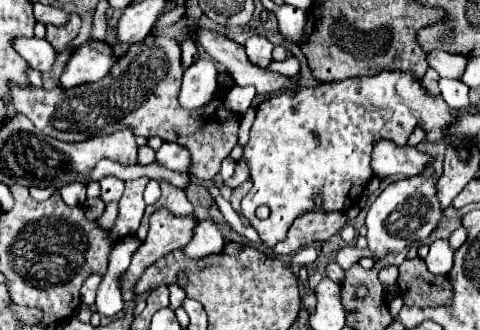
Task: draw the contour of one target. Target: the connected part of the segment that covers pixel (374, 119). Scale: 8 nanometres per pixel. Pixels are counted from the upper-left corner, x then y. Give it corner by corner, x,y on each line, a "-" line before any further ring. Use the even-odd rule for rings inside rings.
384,71
372,77
356,77
338,83
322,83
316,89
300,87
296,93
284,93
280,97
272,97
258,105
256,121
250,129
250,141
244,147
244,157
250,163
250,177
254,181
248,195
242,199
242,215
252,223
252,227
260,233
260,239
266,247
282,241
292,225
292,221
310,211
314,207
314,199
322,197
322,207
326,211
346,211
352,207
368,181
372,179
370,153
376,139
390,139
396,145
406,145
412,129
416,125
424,125
426,139
444,137
442,129
448,127
456,119
454,111
444,103
442,97
430,97
422,83
412,77
412,73
404,71
-
260,205
270,207
270,217
260,221
254,211

